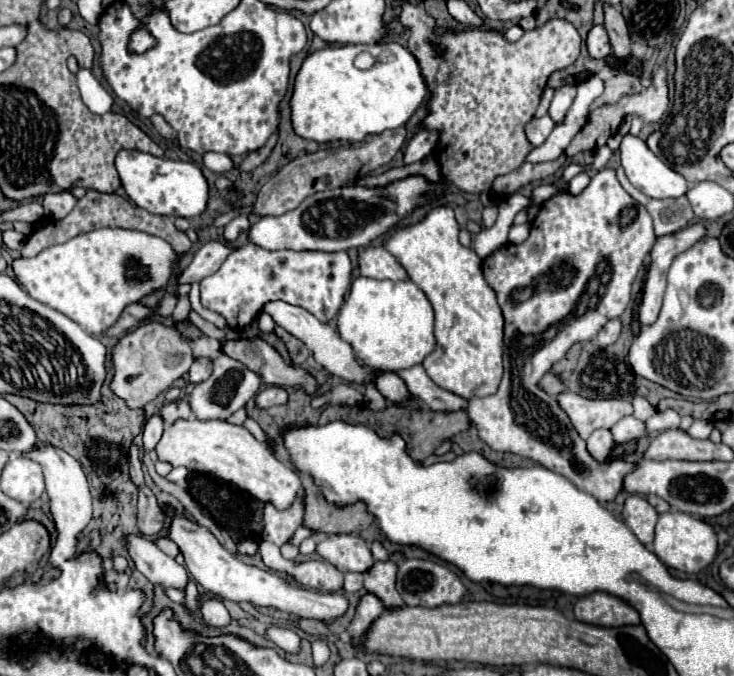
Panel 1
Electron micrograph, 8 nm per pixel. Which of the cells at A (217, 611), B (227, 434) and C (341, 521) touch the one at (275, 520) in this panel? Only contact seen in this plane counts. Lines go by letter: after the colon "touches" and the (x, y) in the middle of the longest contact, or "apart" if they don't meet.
A: apart
B: touches (283, 508)
C: touches (304, 506)

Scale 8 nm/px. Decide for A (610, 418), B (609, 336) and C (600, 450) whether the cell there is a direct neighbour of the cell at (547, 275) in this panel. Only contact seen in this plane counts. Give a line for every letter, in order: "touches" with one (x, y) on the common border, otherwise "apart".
A: touches (569, 418)
B: touches (606, 323)
C: touches (590, 453)

